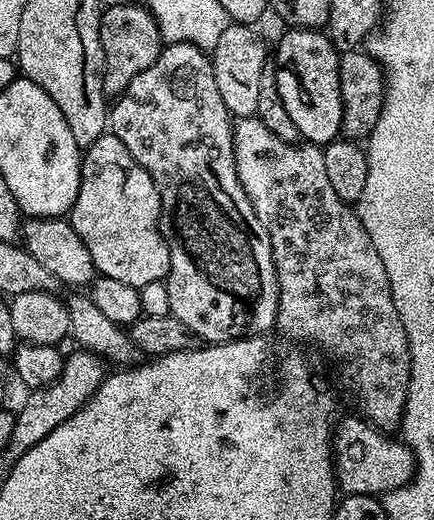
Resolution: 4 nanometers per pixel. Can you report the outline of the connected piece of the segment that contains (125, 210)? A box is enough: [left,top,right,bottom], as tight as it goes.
[67,131,169,291]

